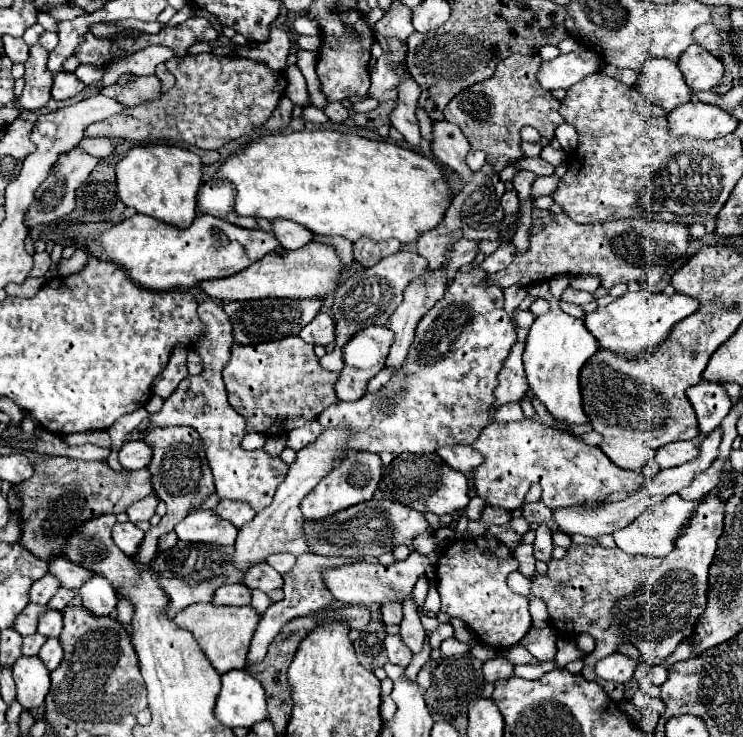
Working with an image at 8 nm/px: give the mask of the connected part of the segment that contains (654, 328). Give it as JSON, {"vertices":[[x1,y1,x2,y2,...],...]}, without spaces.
{"vertices":[[636,291,636,293,624,293,622,297,614,299,606,307,598,307,594,313,586,315,586,327,588,331,598,339,600,347,612,353,622,353,628,357,638,357,646,353,652,347,660,347,672,327,692,315,698,309,698,301,682,295,682,293,650,293,650,291]]}

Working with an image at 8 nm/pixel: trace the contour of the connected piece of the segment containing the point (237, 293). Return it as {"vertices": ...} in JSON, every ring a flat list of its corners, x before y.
{"vertices":[[318,241,308,245,284,251,284,253,266,253,260,261,252,263,244,271,202,283,202,289,214,297,228,301,246,301,246,299,264,299,264,297,290,297,290,299,324,299,330,291,336,291,336,283,342,275,342,261,334,247]]}

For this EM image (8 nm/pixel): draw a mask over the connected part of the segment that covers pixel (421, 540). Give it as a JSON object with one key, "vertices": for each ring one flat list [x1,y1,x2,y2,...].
{"vertices":[[418,535,414,538,415,550,420,551,420,554,427,555,438,548,434,535]]}

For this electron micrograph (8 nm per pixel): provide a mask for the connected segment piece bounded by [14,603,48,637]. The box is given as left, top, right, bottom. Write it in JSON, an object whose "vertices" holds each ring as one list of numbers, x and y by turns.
{"vertices":[[28,603,28,607,22,611,22,615,18,615,18,621,14,623,14,629,26,637,26,635,34,635,36,627,38,627,38,617,46,611,46,605,40,603]]}

